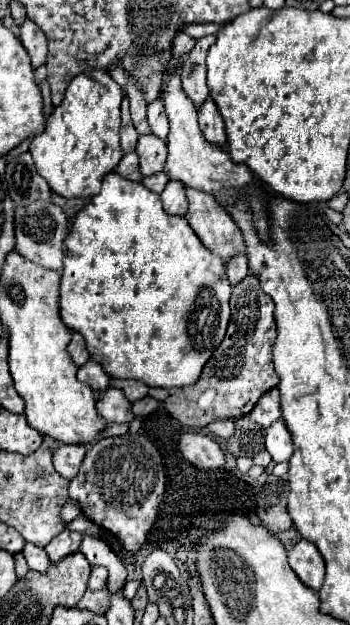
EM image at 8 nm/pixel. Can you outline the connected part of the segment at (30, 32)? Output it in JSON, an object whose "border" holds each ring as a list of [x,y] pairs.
{"border":[[[26,20],[26,22],[20,26],[20,40],[22,40],[24,48],[28,50],[28,54],[30,54],[30,58],[32,58],[34,70],[40,68],[40,66],[46,62],[46,54],[48,54],[44,32],[42,32],[38,26],[34,26],[34,22]]]}

